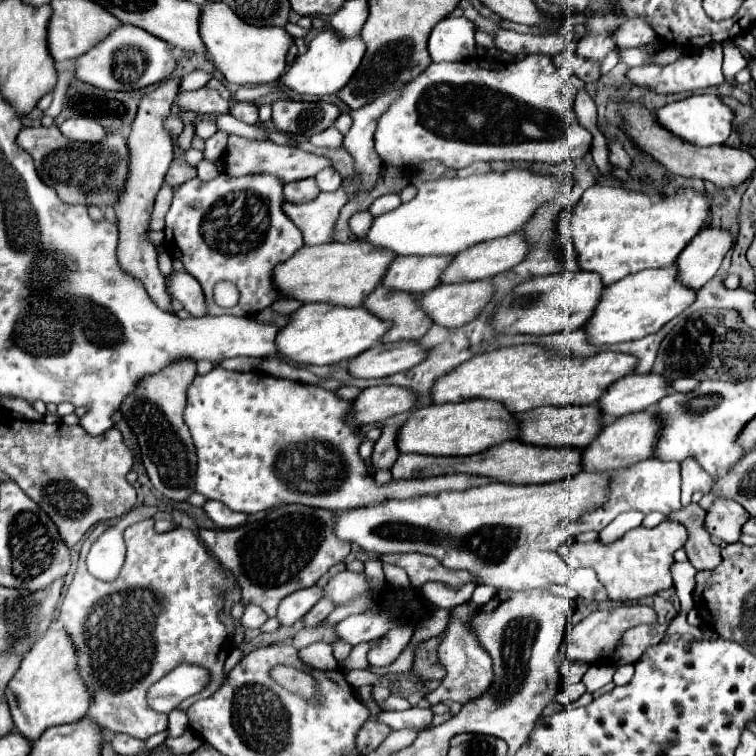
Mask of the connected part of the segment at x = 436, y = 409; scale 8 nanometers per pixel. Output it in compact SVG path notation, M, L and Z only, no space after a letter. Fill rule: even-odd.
M464 401L426 405L410 411L406 423L400 427L396 447L400 453L420 455L474 455L490 449L502 441L514 437L514 425L510 425L512 413L494 401Z

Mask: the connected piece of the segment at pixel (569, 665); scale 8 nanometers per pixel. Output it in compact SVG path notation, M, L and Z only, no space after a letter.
M564 657L564 663L562 663L562 677L564 677L564 681L566 683L578 683L580 679L582 679L582 675L586 673L586 669L588 669L590 665L588 663L580 663L580 661L570 661L570 659L566 659Z

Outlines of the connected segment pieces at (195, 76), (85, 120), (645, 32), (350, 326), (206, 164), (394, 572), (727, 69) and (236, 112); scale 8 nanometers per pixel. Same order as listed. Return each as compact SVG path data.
M190 73L190 75L186 75L186 77L182 79L182 83L180 83L180 93L182 93L182 91L200 89L200 87L204 87L206 81L208 81L206 75L204 75L204 79L200 79L200 73Z
M70 117L64 123L60 123L60 131L66 139L76 139L76 141L86 141L86 143L98 143L106 135L104 127L94 121L92 117Z
M632 19L622 27L614 29L610 35L618 47L640 47L656 39L656 33L652 31L652 27L646 25L642 19Z
M302 305L290 317L286 327L276 335L276 357L300 365L332 365L348 361L370 349L388 331L388 323L380 321L362 307L346 309L334 305Z
M202 159L202 161L196 165L196 171L198 171L198 177L204 179L204 181L212 181L214 177L218 177L218 171L216 171L214 163L208 161L208 159Z
M384 563L384 575L386 575L386 581L390 581L390 585L402 585L402 589L410 589L408 575L402 567L392 565L392 563Z
M734 45L724 47L724 79L726 83L734 83L734 75L746 67L746 57Z
M234 103L230 109L230 115L234 115L236 119L256 125L258 123L258 107L252 103Z

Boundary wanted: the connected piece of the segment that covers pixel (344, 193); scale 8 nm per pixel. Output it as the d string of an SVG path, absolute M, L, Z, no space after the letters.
M348 185L332 193L320 193L310 203L284 203L284 213L302 231L304 245L322 245L334 241L334 227L340 209L356 189L356 185Z

